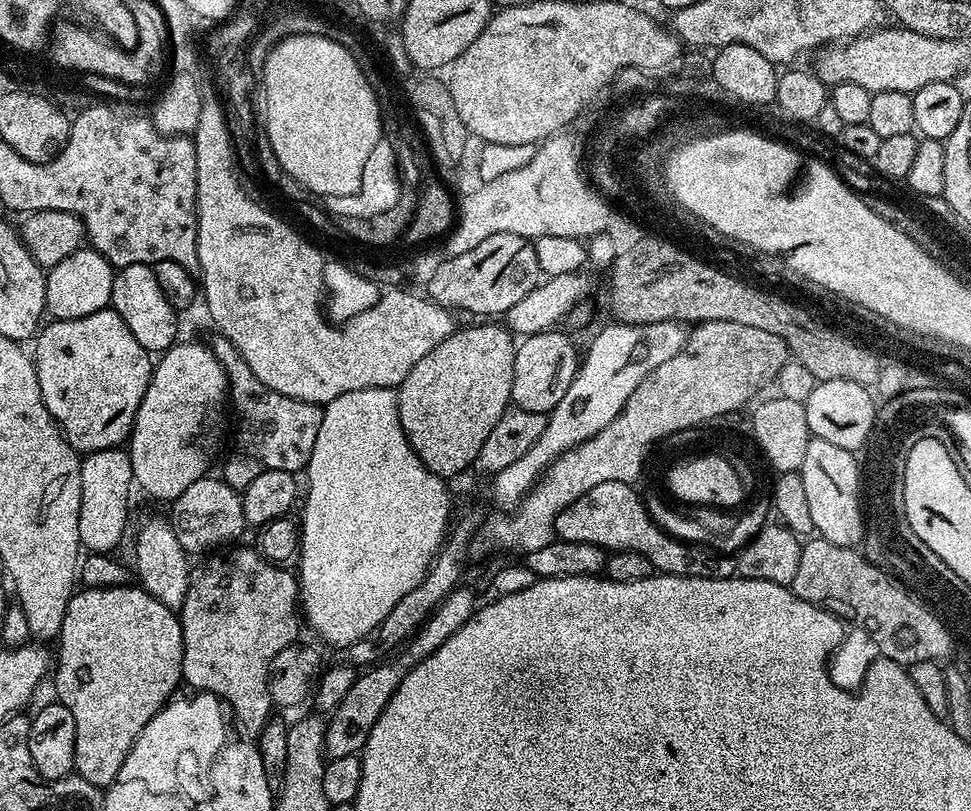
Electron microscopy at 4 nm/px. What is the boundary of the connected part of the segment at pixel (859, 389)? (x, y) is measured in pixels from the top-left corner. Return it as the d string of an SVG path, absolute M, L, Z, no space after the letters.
M822 380L819 381L814 390L814 394L810 394L810 398L805 400L803 405L806 410L806 426L809 433L817 440L825 440L826 442L834 442L834 446L842 446L842 450L855 453L856 448L860 448L864 443L869 443L872 435L872 427L876 420L878 404L872 401L872 396L867 387L854 382L846 382L845 380Z

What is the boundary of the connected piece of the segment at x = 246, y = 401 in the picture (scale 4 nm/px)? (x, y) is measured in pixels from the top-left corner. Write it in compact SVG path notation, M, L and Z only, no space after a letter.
M216 338L210 347L228 379L227 399L231 411L233 408L241 420L240 429L236 432L237 456L225 462L222 479L232 488L242 490L250 486L258 474L271 468L293 474L303 473L310 462L314 442L318 442L318 426L322 426L324 408L310 401L283 396L266 386L256 377L254 370L246 366L240 352L228 340Z

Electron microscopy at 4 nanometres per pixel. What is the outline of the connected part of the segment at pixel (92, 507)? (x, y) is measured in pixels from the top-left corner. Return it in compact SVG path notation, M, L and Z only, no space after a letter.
M107 448L104 451L91 452L83 457L80 465L82 474L82 495L79 502L78 534L81 547L92 554L108 554L119 544L128 524L130 506L130 488L134 486L131 453L124 448Z

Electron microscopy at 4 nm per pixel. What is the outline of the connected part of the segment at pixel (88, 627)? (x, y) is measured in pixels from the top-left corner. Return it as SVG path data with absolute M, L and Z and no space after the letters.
M139 586L84 588L68 604L58 643L60 649L54 652L55 699L74 714L74 772L104 790L116 783L144 727L173 699L172 691L181 687L184 631L180 617Z

